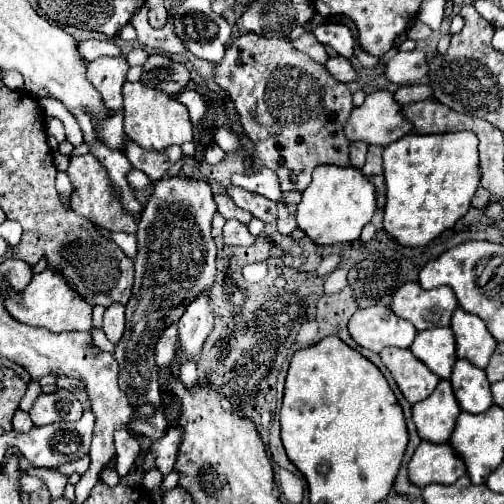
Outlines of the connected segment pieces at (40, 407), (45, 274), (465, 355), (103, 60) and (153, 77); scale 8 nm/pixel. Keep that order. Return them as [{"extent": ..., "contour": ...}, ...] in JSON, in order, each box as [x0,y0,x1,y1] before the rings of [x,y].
[{"extent":[30,389,82,427],"contour":[[[58,389],[56,393],[42,393],[32,411],[30,411],[30,417],[32,417],[32,423],[36,427],[44,427],[48,423],[60,423],[60,421],[78,421],[82,417],[82,405],[80,401],[74,397],[72,391],[68,389]]]},{"extent":[4,267,92,333],"contour":[[[50,267],[44,269],[30,281],[30,285],[22,291],[22,295],[24,295],[22,303],[14,303],[14,301],[4,303],[4,307],[8,307],[6,311],[20,323],[32,327],[44,327],[52,333],[92,329],[92,305],[84,303],[84,299],[80,299],[80,295],[76,295],[76,291],[68,287],[68,281],[64,281],[60,271],[52,271]]]},{"extent":[450,307,498,369],"contour":[[[458,307],[452,315],[450,329],[454,331],[454,339],[456,339],[456,355],[484,369],[498,345],[496,339],[486,329],[484,321]]]},{"extent":[88,55,128,113],"contour":[[[124,55],[118,57],[100,57],[88,63],[88,79],[100,91],[110,113],[122,107],[122,85],[126,83],[128,63]]]},{"extent":[142,55,190,95],"contour":[[[150,55],[142,65],[142,83],[148,87],[158,87],[170,95],[178,95],[190,83],[190,71],[184,63],[172,61],[164,55]]]}]

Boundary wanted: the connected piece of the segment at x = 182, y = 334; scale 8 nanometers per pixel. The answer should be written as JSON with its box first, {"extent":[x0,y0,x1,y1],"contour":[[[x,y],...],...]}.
{"extent":[178,295,214,359],"contour":[[[200,295],[192,305],[188,305],[186,313],[178,321],[178,359],[194,359],[200,355],[206,337],[214,327],[214,317],[208,305],[208,295]]]}

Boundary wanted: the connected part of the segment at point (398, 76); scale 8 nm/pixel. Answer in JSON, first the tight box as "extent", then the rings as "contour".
{"extent":[386,49,428,85],"contour":[[[420,49],[414,51],[398,51],[386,63],[386,77],[396,85],[414,85],[420,83],[422,77],[428,75],[428,59]]]}

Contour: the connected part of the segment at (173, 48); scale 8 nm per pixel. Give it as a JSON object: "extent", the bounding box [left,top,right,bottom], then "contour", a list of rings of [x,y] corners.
{"extent":[132,6,184,53],"contour":[[[148,6],[140,7],[138,13],[132,17],[132,25],[138,31],[138,43],[150,51],[166,51],[166,53],[182,53],[184,45],[182,39],[172,29],[172,17],[168,17],[166,25],[160,29],[150,27],[148,22]]]}

